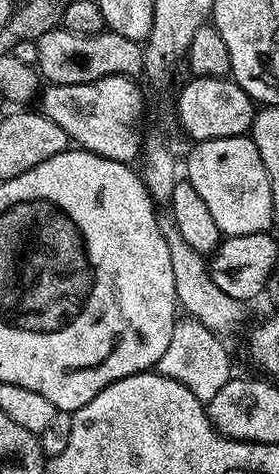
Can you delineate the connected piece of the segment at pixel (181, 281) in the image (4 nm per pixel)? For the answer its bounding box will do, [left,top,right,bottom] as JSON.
[156,210,245,336]

